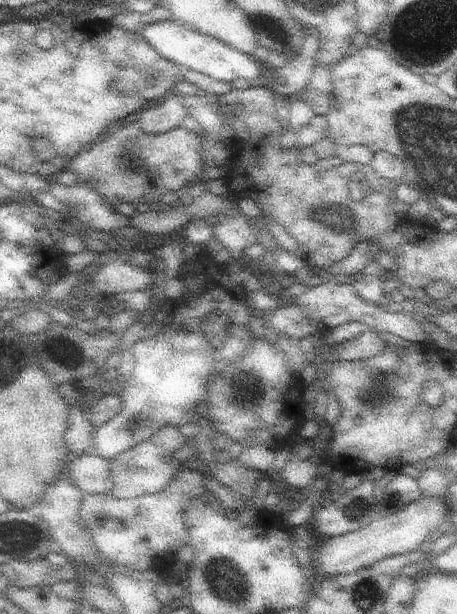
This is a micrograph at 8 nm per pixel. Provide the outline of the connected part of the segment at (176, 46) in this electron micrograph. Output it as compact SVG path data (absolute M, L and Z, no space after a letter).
M172 18L150 24L147 28L143 28L142 34L159 54L175 62L181 68L196 70L198 73L206 74L217 80L232 83L238 78L245 78L249 81L255 81L255 78L268 72L259 61L255 60L254 56L247 56L247 54L231 48L229 44L199 32L197 29L189 28L185 23Z

